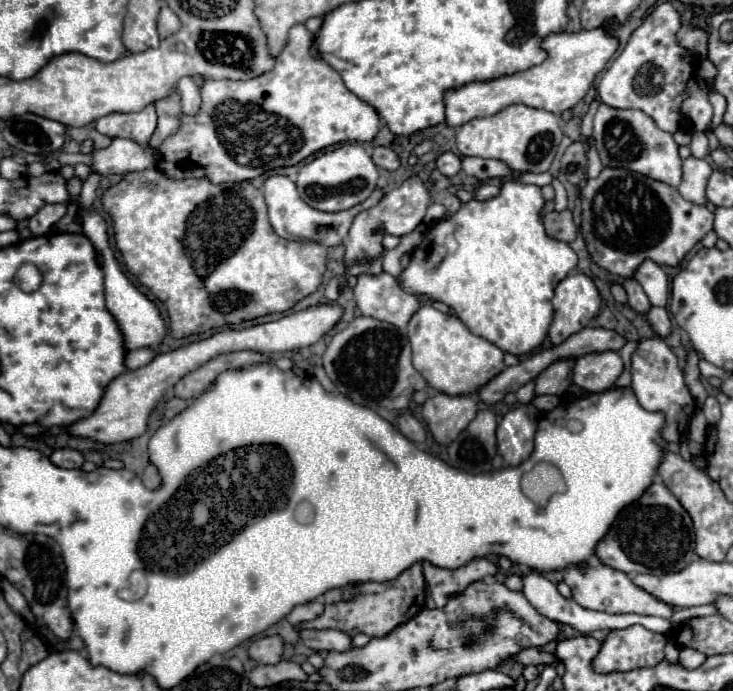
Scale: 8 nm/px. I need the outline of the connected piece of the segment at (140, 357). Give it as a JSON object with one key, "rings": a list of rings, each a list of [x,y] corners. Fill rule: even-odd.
{"rings":[[[142,348],[142,350],[132,350],[126,354],[126,370],[136,370],[136,368],[142,368],[146,366],[150,360],[154,358],[154,352],[148,350],[148,348]]]}

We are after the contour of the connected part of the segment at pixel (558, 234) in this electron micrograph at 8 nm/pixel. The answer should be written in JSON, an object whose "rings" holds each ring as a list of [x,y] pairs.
{"rings":[[[564,210],[564,212],[546,212],[544,214],[544,226],[550,238],[554,240],[562,240],[562,242],[574,242],[578,228],[574,224],[572,212]]]}

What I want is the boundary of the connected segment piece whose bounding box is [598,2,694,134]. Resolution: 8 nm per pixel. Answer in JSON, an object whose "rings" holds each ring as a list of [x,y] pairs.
{"rings":[[[658,4],[650,16],[632,32],[626,48],[612,60],[612,66],[598,82],[598,98],[610,108],[636,108],[646,112],[658,128],[674,134],[682,128],[680,102],[684,96],[686,80],[692,76],[692,56],[686,48],[678,46],[676,32],[680,16],[672,4]]]}

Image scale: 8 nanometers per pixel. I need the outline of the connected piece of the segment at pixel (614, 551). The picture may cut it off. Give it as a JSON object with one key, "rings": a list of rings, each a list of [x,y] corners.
{"rings":[[[658,480],[652,482],[652,486],[644,492],[644,496],[640,496],[636,502],[628,504],[618,518],[612,522],[610,530],[606,532],[606,536],[598,542],[596,546],[596,556],[600,558],[602,564],[616,568],[620,572],[626,574],[668,574],[668,572],[678,572],[682,568],[686,568],[692,558],[694,558],[694,528],[692,528],[692,520],[688,516],[688,512],[682,508],[682,504],[672,496],[672,492]]]}

